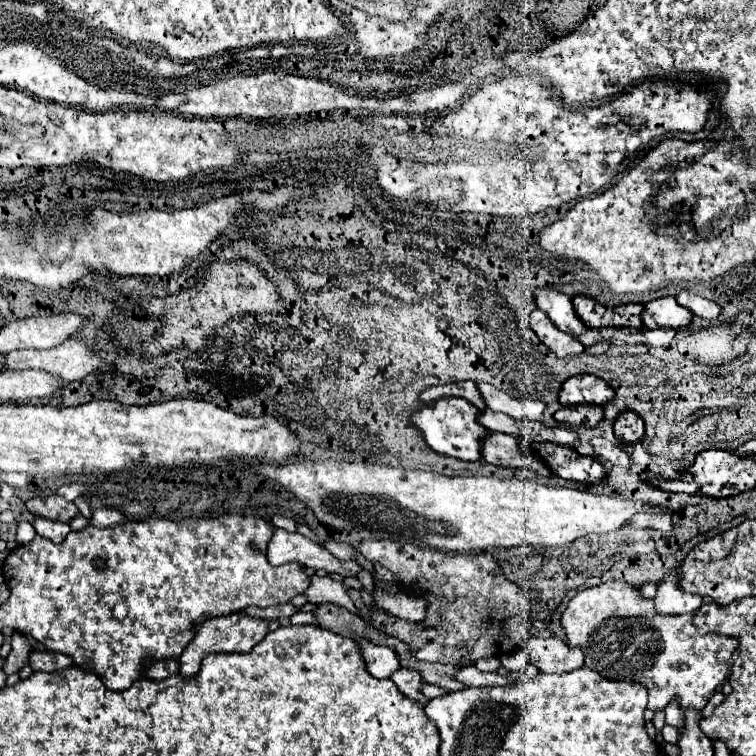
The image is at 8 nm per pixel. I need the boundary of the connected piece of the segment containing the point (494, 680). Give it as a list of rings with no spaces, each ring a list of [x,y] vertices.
[[[462,666],[456,672],[456,680],[462,682],[464,686],[506,686],[506,684],[514,684],[512,678],[496,674],[496,672],[480,672],[476,670],[476,666]]]

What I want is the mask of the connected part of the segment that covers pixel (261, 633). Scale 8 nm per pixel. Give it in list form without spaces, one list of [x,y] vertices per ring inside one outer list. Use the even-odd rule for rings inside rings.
[[[228,614],[228,616],[218,616],[212,620],[202,622],[198,628],[194,628],[194,636],[184,648],[184,652],[178,658],[180,664],[180,674],[182,676],[194,676],[200,668],[200,662],[206,654],[212,652],[250,652],[264,636],[268,634],[268,624],[264,620],[256,620],[244,614]]]

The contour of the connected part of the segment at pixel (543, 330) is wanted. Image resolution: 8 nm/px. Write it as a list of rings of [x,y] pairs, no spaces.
[[[534,310],[530,314],[530,328],[536,332],[536,336],[558,356],[558,358],[564,358],[564,356],[570,356],[570,354],[604,354],[608,350],[608,342],[598,342],[598,344],[592,344],[592,346],[584,346],[580,344],[576,338],[572,338],[570,334],[558,330],[550,320],[548,316],[542,312],[542,310]]]

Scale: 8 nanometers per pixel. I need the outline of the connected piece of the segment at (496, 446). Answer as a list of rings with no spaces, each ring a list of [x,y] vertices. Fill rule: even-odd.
[[[490,432],[482,440],[480,454],[488,464],[494,464],[494,466],[526,468],[536,474],[550,476],[550,470],[546,468],[546,464],[540,458],[528,452],[520,452],[520,442],[516,440],[516,436],[504,436],[498,432]]]

